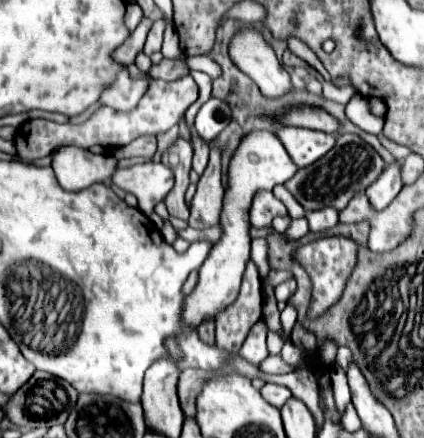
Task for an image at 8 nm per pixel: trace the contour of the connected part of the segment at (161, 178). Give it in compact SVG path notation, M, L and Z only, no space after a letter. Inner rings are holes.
M142 163L132 165L126 169L116 169L112 175L112 183L120 189L136 195L140 211L150 217L154 211L154 205L168 195L168 191L174 185L172 169L164 163Z

